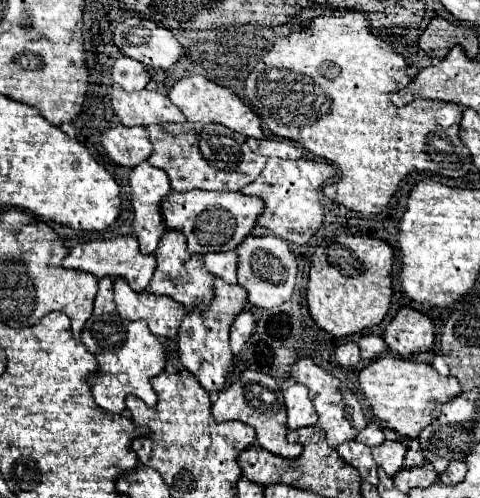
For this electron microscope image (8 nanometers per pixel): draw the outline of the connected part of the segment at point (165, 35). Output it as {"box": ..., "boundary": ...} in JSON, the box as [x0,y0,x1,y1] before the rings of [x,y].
{"box":[113,16,181,70],"boundary":[[[135,16],[115,28],[113,42],[125,56],[139,60],[147,68],[167,70],[181,56],[181,44],[171,30]]]}

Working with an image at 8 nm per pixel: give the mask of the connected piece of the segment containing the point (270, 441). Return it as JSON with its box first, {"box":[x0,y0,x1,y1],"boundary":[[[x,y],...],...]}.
{"box":[211,370,303,458],"boundary":[[[245,370],[237,382],[233,382],[229,388],[219,392],[217,402],[211,408],[211,414],[215,422],[227,422],[227,420],[239,420],[255,428],[257,442],[261,448],[265,448],[271,454],[277,454],[281,458],[297,458],[303,450],[301,444],[289,444],[287,442],[287,410],[285,402],[281,398],[281,390],[269,374]]]}

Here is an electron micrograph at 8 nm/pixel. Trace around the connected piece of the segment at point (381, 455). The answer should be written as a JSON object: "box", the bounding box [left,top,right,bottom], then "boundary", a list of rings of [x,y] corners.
{"box":[373,440,405,478],"boundary":[[[385,440],[381,446],[373,448],[373,460],[377,462],[377,466],[381,466],[385,470],[385,474],[389,474],[393,478],[403,468],[405,446],[399,440],[397,442]]]}

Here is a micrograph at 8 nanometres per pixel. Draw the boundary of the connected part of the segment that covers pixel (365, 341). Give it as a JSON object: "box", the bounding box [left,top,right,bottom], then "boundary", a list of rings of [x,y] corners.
{"box":[359,336,387,360],"boundary":[[[361,336],[359,338],[359,348],[361,348],[361,358],[363,360],[373,360],[387,350],[387,344],[379,336]]]}

